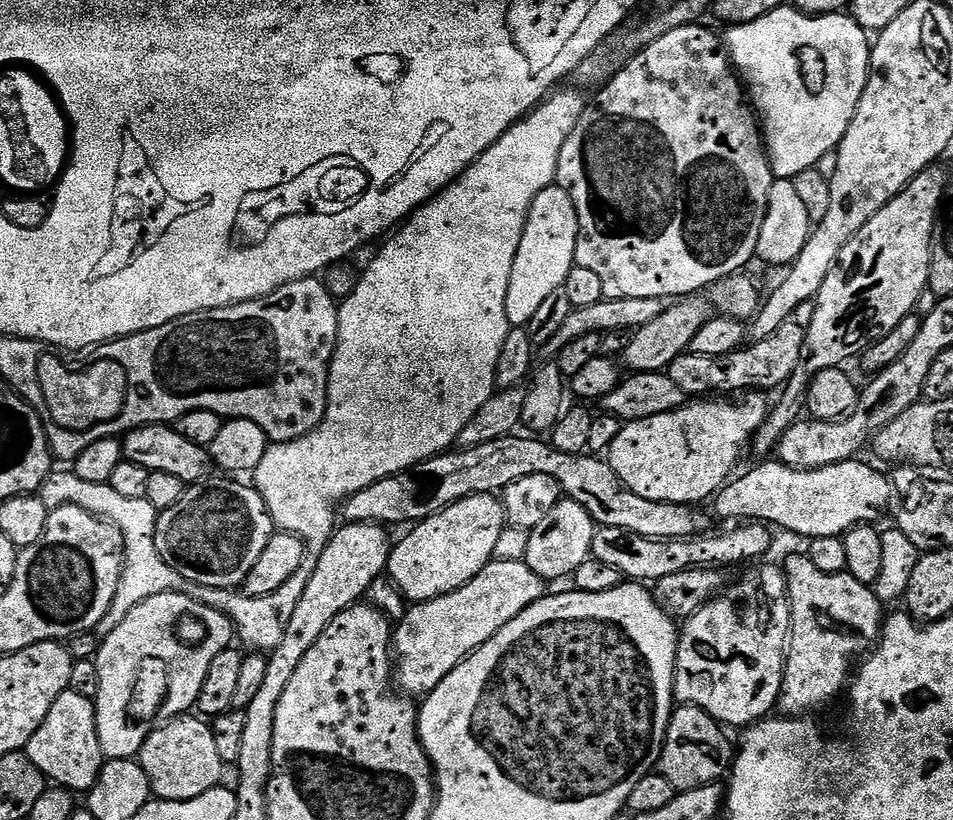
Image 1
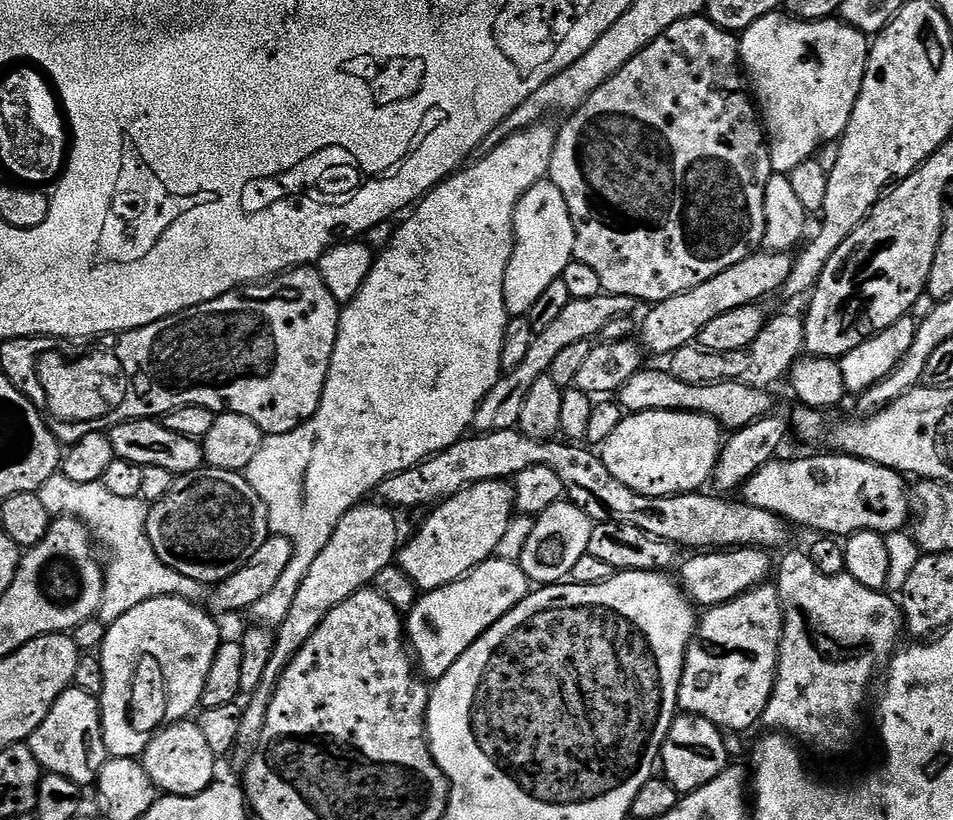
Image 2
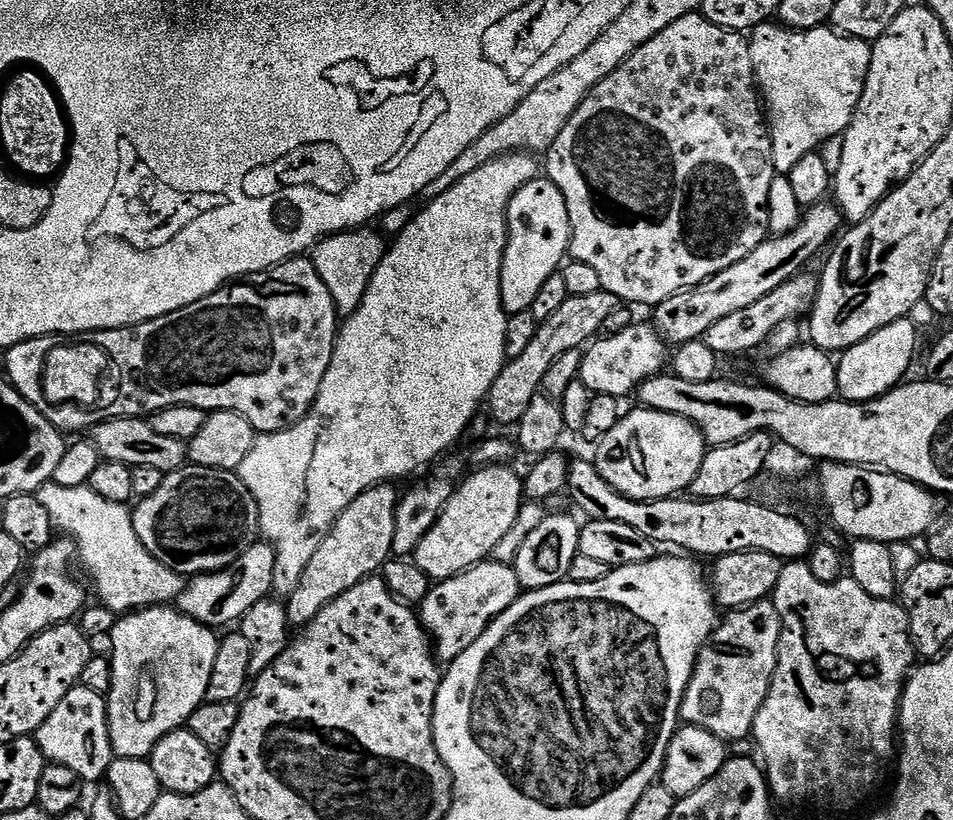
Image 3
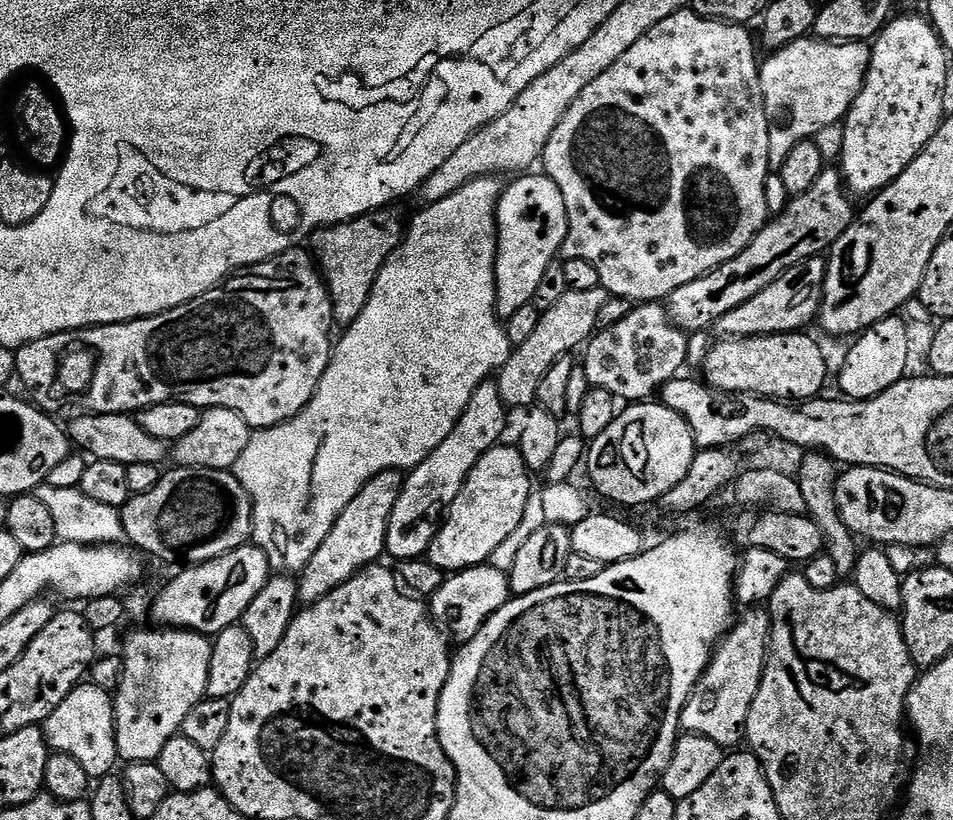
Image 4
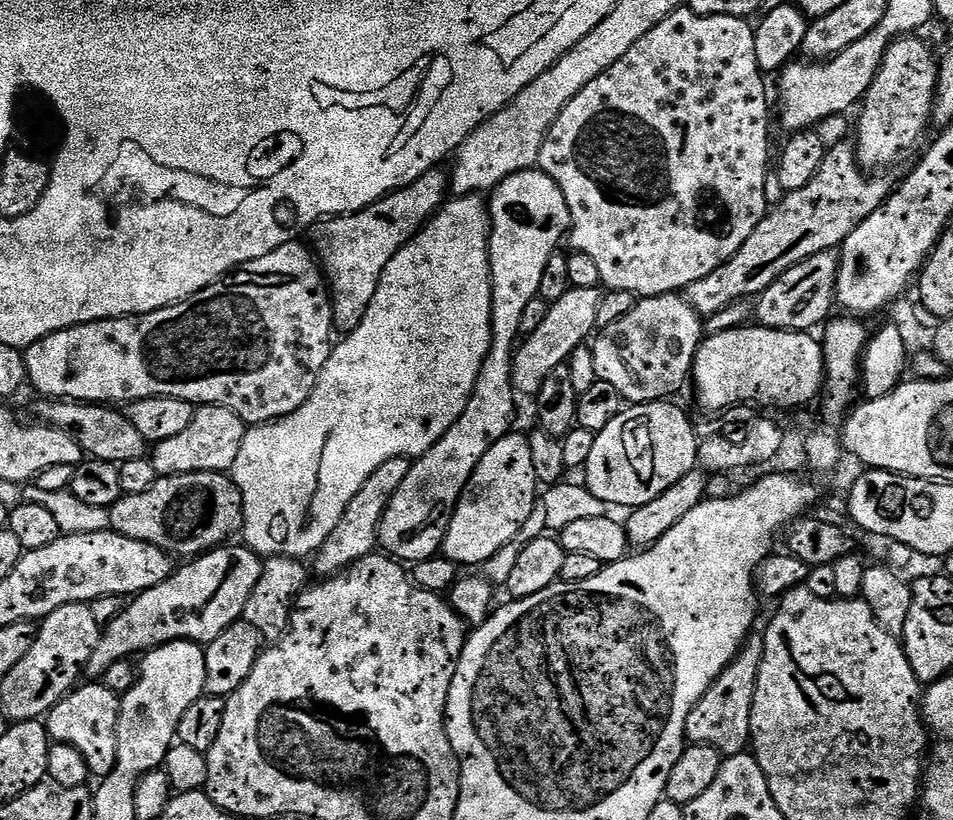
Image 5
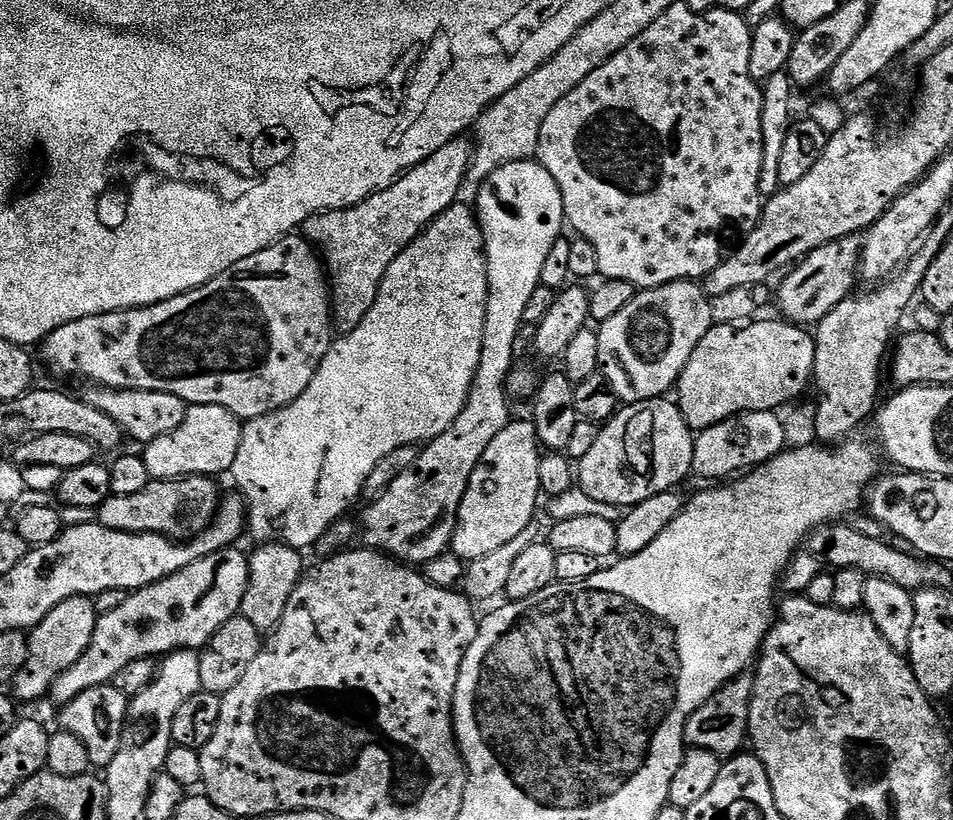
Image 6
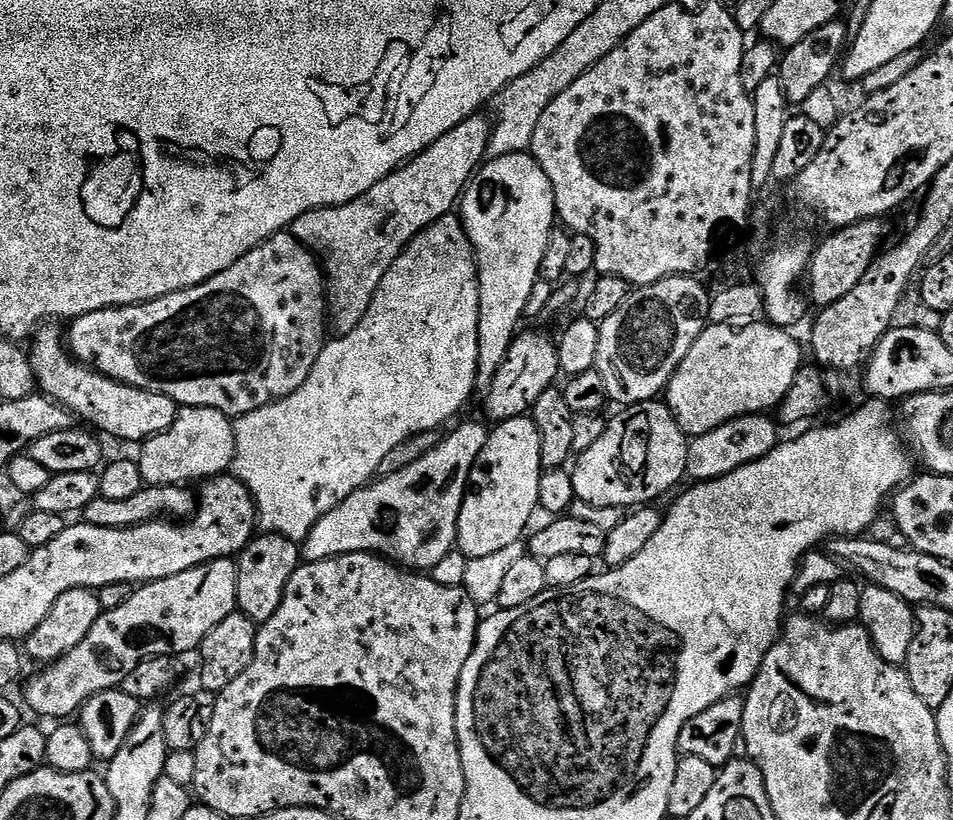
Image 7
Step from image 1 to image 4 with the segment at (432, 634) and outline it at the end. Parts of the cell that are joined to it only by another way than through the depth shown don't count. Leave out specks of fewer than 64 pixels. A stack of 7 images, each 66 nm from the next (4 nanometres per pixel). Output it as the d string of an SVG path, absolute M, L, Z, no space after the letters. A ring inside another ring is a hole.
M490 563L479 564L477 568L464 568L460 572L451 573L445 579L444 585L440 587L430 598L430 611L433 620L443 626L453 637L460 639L460 642L467 642L482 630L482 626L496 611L510 599L510 589L508 587L508 574L502 570L493 568Z

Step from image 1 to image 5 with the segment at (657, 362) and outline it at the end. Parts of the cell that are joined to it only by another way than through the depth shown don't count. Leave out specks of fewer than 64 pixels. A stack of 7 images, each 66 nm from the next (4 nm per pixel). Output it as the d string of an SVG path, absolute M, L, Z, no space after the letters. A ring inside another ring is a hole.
M845 142L827 149L818 174L810 178L802 190L787 193L780 204L773 207L758 230L746 238L746 242L714 274L706 274L686 290L686 299L701 317L716 316L727 310L731 304L744 300L747 296L759 297L779 276L786 274L790 266L810 258L814 254L839 249L846 238L878 206L882 206L893 191L893 181L875 180L875 175L866 174L856 160L856 150L851 143Z

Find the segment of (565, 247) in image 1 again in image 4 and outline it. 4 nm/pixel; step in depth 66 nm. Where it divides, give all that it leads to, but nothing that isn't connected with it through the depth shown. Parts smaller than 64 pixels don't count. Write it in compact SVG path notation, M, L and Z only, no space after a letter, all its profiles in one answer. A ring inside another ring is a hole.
M524 174L511 185L505 187L500 195L500 205L496 208L496 312L501 318L517 313L521 306L526 306L538 290L546 266L550 266L561 255L564 239L568 233L568 215L566 202L562 202L562 190L547 174Z

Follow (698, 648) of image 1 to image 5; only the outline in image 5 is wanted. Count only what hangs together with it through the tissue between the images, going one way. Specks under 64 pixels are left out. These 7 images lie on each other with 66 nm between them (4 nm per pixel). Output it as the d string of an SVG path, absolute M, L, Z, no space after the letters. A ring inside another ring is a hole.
M753 634L745 640L744 647L732 659L730 666L722 670L710 690L706 690L694 710L690 710L684 731L689 745L710 746L724 758L741 755L749 747L752 738L750 714L754 706L754 690L758 682L758 670L762 666L763 653L763 635Z

